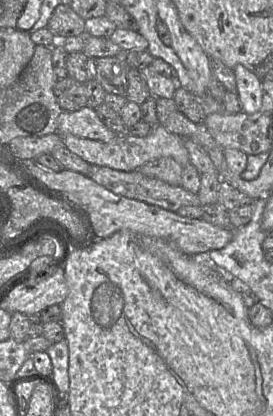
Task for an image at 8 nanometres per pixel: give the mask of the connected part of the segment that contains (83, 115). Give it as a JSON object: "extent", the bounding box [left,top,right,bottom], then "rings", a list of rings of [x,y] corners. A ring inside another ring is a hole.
{"extent":[57,107,117,143],"rings":[[[83,107],[74,112],[63,111],[58,117],[57,133],[72,134],[103,143],[109,143],[117,137],[117,134],[102,122],[96,110],[90,107]]]}

